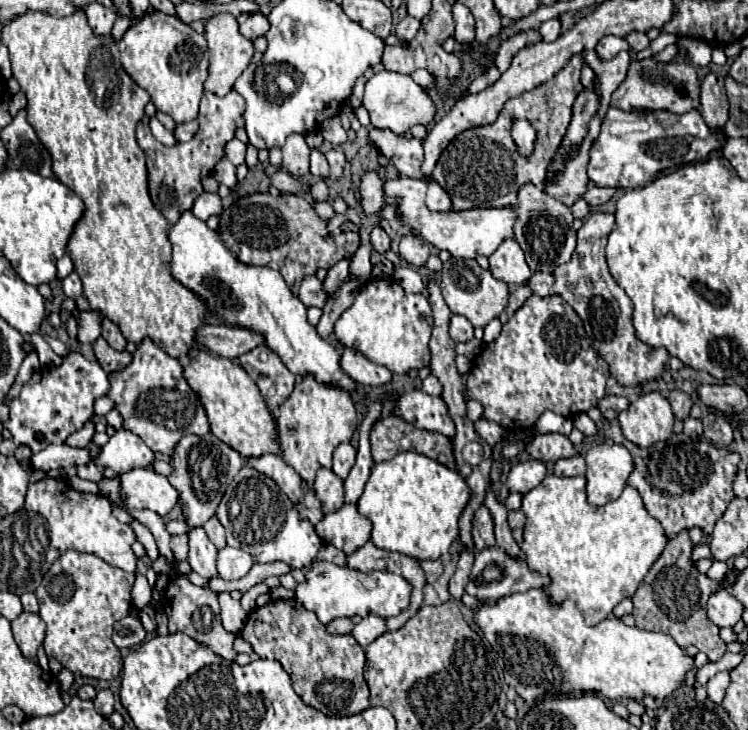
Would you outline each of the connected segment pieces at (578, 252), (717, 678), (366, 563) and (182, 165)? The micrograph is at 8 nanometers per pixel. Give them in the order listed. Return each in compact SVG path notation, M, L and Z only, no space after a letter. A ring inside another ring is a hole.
M602 211L590 213L584 225L578 229L578 245L572 253L572 259L564 265L558 265L552 271L554 285L550 291L560 295L578 313L578 317L584 323L586 335L592 341L594 351L610 365L610 375L618 381L618 385L636 387L662 377L670 355L666 349L662 347L654 349L636 337L632 325L634 305L626 295L626 291L618 287L606 265L604 247L614 227L616 227L616 219L612 213L602 213Z
M720 671L720 673L716 673L714 677L710 677L710 681L708 681L708 685L706 685L708 699L710 699L712 703L720 705L720 703L722 703L722 699L724 699L724 691L726 691L728 683L730 683L728 671Z
M368 541L364 547L360 547L356 553L352 553L352 557L346 559L346 567L362 571L362 573L368 573L368 571L392 571L392 573L398 573L398 575L406 577L412 583L414 591L411 593L410 605L398 617L386 619L388 631L398 631L418 611L418 607L422 605L422 599L424 599L422 589L424 589L426 579L424 579L424 573L422 573L416 559L406 557L402 553L382 551L382 549L374 547Z
M230 91L224 97L204 93L198 111L198 123L200 129L194 139L190 143L178 143L174 147L166 147L156 141L146 123L138 123L136 129L138 145L146 153L150 199L170 225L174 225L184 211L192 209L192 203L202 193L202 177L212 175L214 165L224 157L224 143L234 137L236 127L242 127L242 97L236 91Z

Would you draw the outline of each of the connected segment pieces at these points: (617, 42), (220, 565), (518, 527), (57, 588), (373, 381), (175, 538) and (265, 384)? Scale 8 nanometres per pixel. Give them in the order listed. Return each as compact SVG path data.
M606 35L598 41L598 45L594 47L594 51L598 53L600 59L604 61L610 61L614 59L620 51L628 51L628 41L624 37L616 37L616 35Z
M224 547L218 551L216 569L220 579L224 581L242 579L250 571L250 567L252 567L252 559L250 555L246 555L246 551L234 549L234 547Z
M510 511L510 513L508 513L508 525L510 525L510 531L512 531L512 537L514 537L518 543L522 543L524 523L526 523L526 517L522 515L522 511Z
M62 553L36 589L40 601L38 615L46 623L46 639L42 645L46 655L58 659L74 675L108 681L118 677L122 655L112 643L112 625L130 613L132 585L134 573L112 567L96 555Z
M344 349L342 353L342 369L358 383L362 385L370 385L370 387L380 387L392 381L392 373L382 367L382 365L374 365L372 361L368 361L366 357L358 355L352 349Z
M172 535L170 549L174 551L174 557L176 557L178 561L186 559L186 543L188 543L188 535Z
M258 345L256 349L240 355L238 363L258 385L268 411L276 413L292 393L296 377L284 367L278 357L274 357L274 353L266 345Z

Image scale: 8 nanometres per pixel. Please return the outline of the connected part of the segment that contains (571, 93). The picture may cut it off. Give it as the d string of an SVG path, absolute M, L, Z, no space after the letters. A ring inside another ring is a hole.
M574 55L570 63L562 71L558 71L558 75L554 75L550 81L542 83L534 91L526 91L520 97L510 99L502 107L496 123L486 127L472 127L450 141L448 149L444 149L440 155L432 177L450 195L454 211L474 209L474 207L506 207L510 203L514 205L518 189L522 185L526 183L534 183L536 187L542 185L546 167L554 157L554 151L558 149L558 143L566 133L566 127L570 125L572 105L578 93L582 91L582 83L580 83L582 65L584 61L578 55ZM516 119L528 119L536 129L538 141L529 157L520 155L510 135L512 123ZM492 167L496 175L492 175Z

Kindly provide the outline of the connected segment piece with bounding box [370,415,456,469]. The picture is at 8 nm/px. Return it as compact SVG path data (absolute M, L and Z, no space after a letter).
M390 415L372 427L370 445L374 463L390 461L400 451L416 451L442 463L448 469L456 469L452 441L448 437L420 431L396 415Z

